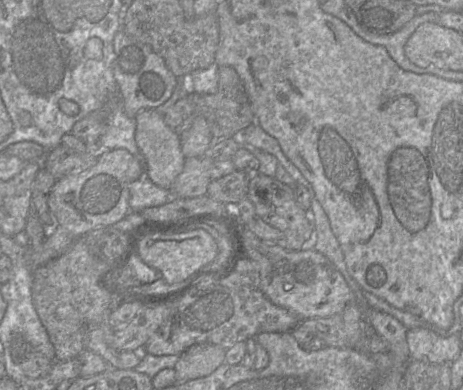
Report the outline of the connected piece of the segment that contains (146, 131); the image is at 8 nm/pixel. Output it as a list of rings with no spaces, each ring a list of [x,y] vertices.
[[[155,109],[140,111],[135,116],[135,142],[146,161],[146,169],[151,181],[163,188],[170,189],[174,179],[183,169],[183,156],[179,135],[173,132],[164,122],[163,116]]]

